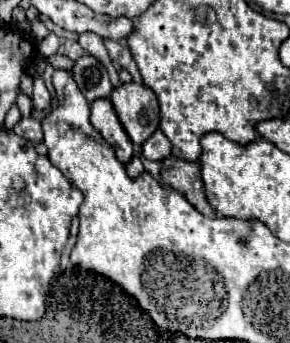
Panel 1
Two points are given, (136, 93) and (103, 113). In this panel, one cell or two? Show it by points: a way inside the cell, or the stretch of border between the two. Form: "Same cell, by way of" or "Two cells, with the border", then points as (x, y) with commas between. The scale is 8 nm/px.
Two cells, with the border (109, 97), (115, 109), (115, 114), (117, 114), (117, 118), (121, 122), (121, 126), (129, 135), (132, 145), (136, 149)

